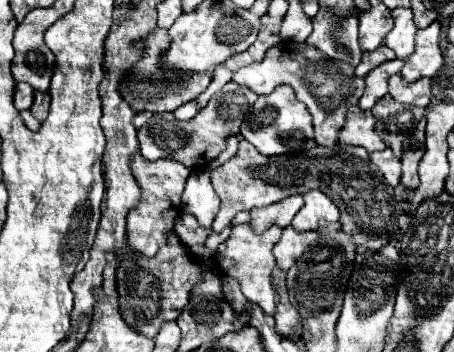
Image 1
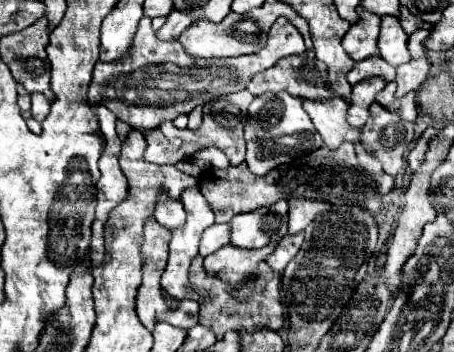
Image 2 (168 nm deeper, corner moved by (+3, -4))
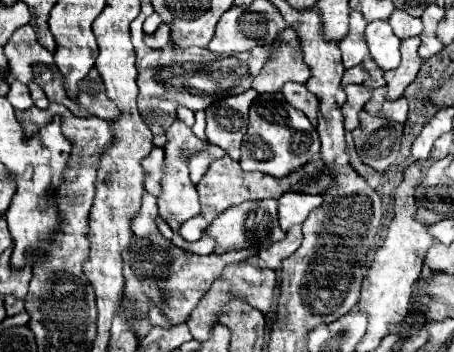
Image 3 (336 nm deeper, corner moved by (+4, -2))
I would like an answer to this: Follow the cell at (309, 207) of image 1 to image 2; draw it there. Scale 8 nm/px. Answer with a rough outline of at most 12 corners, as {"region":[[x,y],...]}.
{"region":[[288,200],[288,234],[306,230],[306,226],[328,204],[316,200]]}

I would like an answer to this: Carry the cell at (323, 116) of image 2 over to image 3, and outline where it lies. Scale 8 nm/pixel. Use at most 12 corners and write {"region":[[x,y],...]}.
{"region":[[287,82],[281,88],[293,108],[317,126],[315,94],[305,84]]}

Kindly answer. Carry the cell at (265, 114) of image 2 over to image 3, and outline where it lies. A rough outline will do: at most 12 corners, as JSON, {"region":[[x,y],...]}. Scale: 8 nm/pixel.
{"region":[[283,96],[249,108],[241,168],[287,176],[319,158],[319,136]]}

